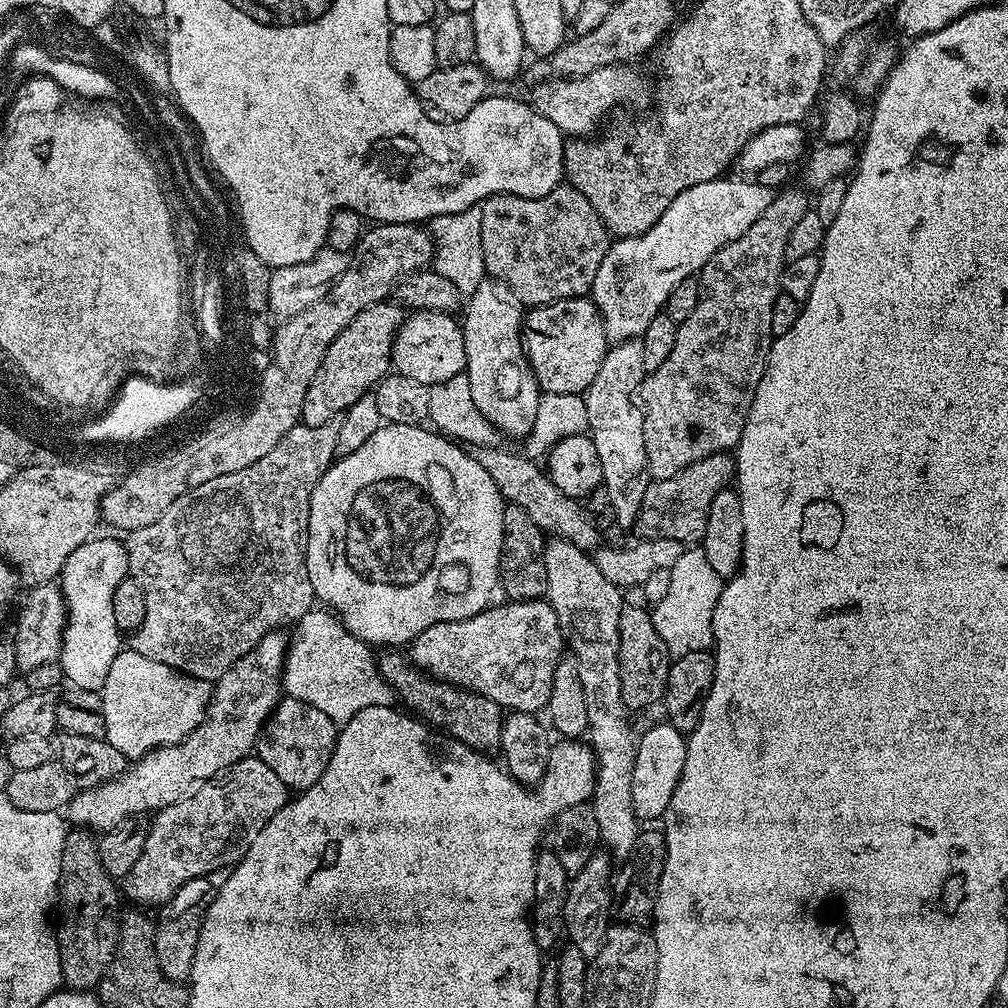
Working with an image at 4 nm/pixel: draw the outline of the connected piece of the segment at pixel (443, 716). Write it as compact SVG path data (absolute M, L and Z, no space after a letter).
M388 650L378 663L382 678L396 693L399 703L405 709L411 710L419 719L446 731L457 744L465 744L475 752L492 754L500 747L502 722L506 715L505 709L498 707L490 698L472 692L468 688L459 688L456 684L447 684L445 680L434 680L425 674L403 651Z

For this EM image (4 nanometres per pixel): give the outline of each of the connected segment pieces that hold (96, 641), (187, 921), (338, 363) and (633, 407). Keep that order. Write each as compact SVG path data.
M97 535L87 540L70 558L66 558L66 566L58 577L60 593L64 595L64 607L68 610L68 621L64 624L64 637L60 647L60 665L64 671L65 681L71 687L99 692L110 674L110 665L122 650L122 633L114 622L114 590L118 590L118 582L129 579L128 550L123 539L115 540L112 536Z
M221 870L212 872L208 876L199 876L190 882L186 882L186 886L182 886L172 895L172 899L163 905L164 912L155 921L156 933L154 934L154 950L158 958L158 966L162 966L162 974L166 974L166 978L177 982L184 982L192 975L192 967L194 966L194 950L198 950L198 934L200 927L204 921L206 910L210 906L210 902L214 902L216 890L226 882L228 872Z
M381 302L362 310L362 314L358 314L358 318L354 318L354 322L350 322L350 326L346 326L346 330L342 330L342 334L330 342L330 350L326 350L326 358L318 374L314 374L314 382L306 390L302 406L303 423L322 426L337 419L389 375L392 341L405 319L406 312L400 304Z
M639 338L635 340L623 340L621 344L615 344L609 347L608 353L602 358L602 366L598 366L598 375L594 377L594 382L590 382L588 391L583 393L583 397L586 404L586 413L589 418L587 435L592 437L594 442L594 450L598 450L598 458L602 462L602 478L604 483L602 487L606 490L606 494L609 495L609 505L613 507L613 514L616 515L615 523L621 525L624 528L628 528L637 523L640 511L642 510L642 498L646 498L646 490L650 483L650 473L648 471L648 459L646 458L646 438L644 437L644 410L640 407L637 400L637 392L641 382L645 378L644 363L642 362L642 342Z

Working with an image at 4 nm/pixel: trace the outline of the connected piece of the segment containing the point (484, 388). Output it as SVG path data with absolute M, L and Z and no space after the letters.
M485 278L478 290L467 297L463 312L462 327L466 350L464 372L470 382L470 397L500 434L525 438L531 434L538 415L542 389L532 373L532 367L528 365L528 355L524 353L521 305L505 295L497 281Z

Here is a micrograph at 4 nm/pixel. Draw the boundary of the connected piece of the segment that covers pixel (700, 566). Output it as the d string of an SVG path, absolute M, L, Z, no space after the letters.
M688 546L684 553L674 562L674 566L669 568L670 587L666 595L652 609L652 621L654 630L658 630L662 642L666 642L666 650L669 657L675 658L682 654L694 654L712 648L712 623L714 622L714 606L718 606L718 598L722 587L722 577L714 574L710 562L706 562L706 554L703 547Z

